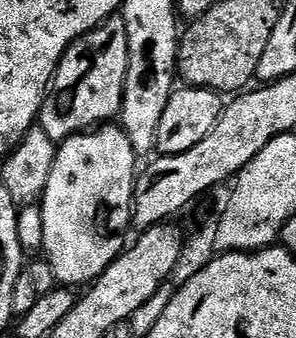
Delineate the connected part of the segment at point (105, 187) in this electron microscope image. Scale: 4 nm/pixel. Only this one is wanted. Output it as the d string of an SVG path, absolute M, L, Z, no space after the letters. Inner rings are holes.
M107 124L102 128L74 134L71 138L58 143L53 172L49 172L49 184L41 199L41 209L45 220L45 240L42 253L53 268L56 283L67 288L86 287L89 282L87 270L98 264L99 258L106 259L107 233L111 230L111 221L115 218L115 206L130 207L137 181L137 155L129 136L118 125Z

